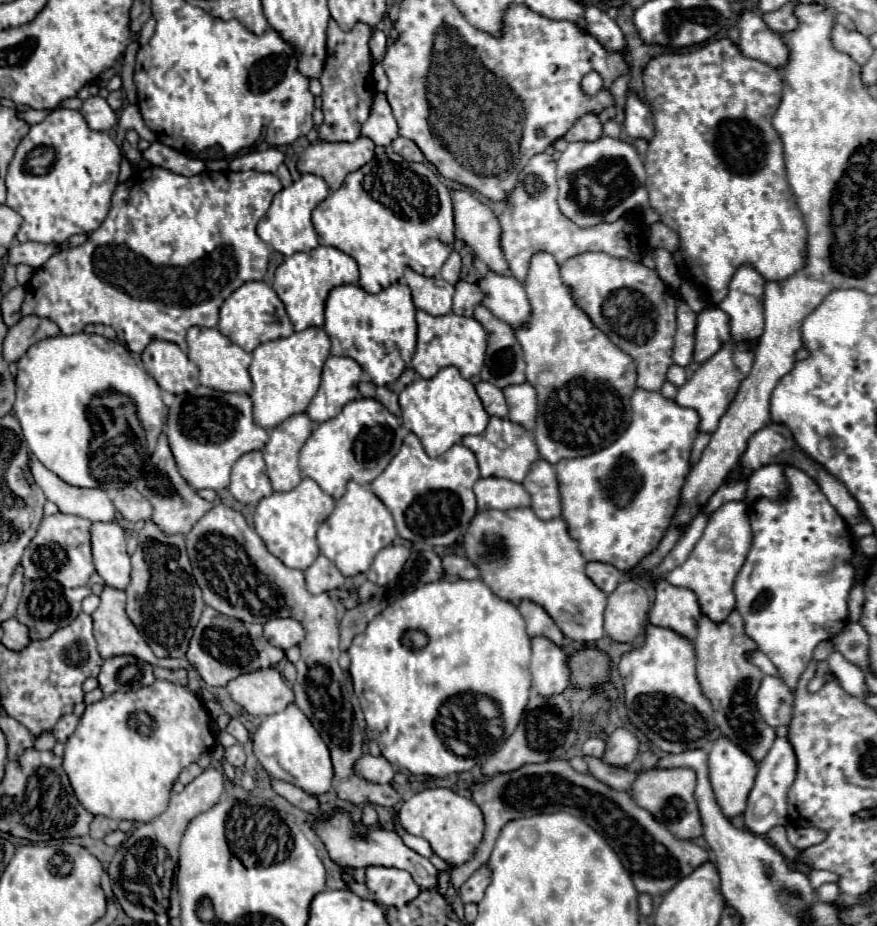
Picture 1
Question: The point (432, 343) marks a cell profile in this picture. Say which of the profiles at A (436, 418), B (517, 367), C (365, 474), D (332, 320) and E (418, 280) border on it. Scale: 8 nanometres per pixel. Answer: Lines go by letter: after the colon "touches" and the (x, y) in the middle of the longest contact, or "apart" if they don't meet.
A: touches (448, 366)
B: touches (486, 343)
C: apart
D: touches (416, 337)
E: touches (433, 314)

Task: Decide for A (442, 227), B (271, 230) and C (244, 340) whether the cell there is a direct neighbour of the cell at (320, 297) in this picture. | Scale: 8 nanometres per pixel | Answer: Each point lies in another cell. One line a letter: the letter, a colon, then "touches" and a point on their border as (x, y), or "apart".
A: touches (347, 254)
B: touches (301, 251)
C: touches (284, 307)

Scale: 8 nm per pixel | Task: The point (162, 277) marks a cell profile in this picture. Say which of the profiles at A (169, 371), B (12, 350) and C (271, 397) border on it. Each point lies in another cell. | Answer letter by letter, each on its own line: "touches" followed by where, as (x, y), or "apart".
A: touches (165, 340)
B: touches (45, 318)
C: apart

